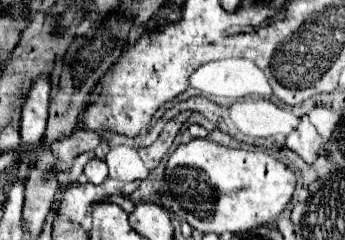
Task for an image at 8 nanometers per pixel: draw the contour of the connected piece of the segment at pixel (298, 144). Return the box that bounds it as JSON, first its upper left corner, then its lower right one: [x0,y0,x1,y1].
[286,116,326,164]

